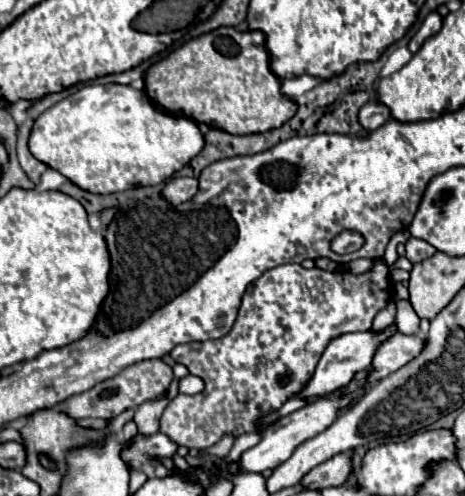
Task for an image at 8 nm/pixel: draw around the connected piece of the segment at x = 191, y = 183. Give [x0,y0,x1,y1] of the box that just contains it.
[163,177,197,205]

